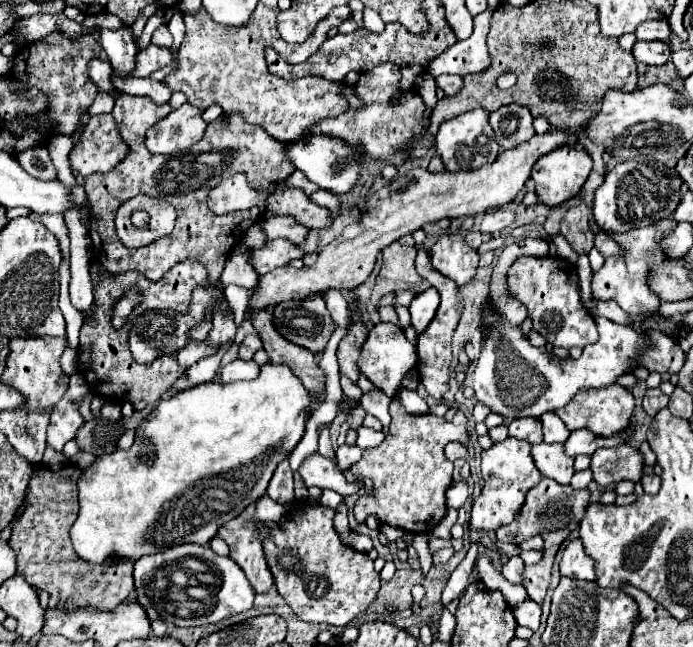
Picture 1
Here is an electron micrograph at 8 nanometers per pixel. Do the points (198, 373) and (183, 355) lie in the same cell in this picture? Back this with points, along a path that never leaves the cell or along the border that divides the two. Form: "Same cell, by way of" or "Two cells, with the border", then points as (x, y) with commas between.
Two cells, with the border (185, 369), (193, 366), (202, 358), (212, 356), (212, 354), (217, 352), (218, 348)

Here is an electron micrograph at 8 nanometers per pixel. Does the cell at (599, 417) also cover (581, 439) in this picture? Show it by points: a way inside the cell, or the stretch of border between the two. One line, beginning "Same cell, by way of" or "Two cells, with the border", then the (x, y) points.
Two cells, with the border (571, 431), (585, 428), (591, 430), (597, 437), (613, 438), (619, 436), (624, 430), (632, 426)

